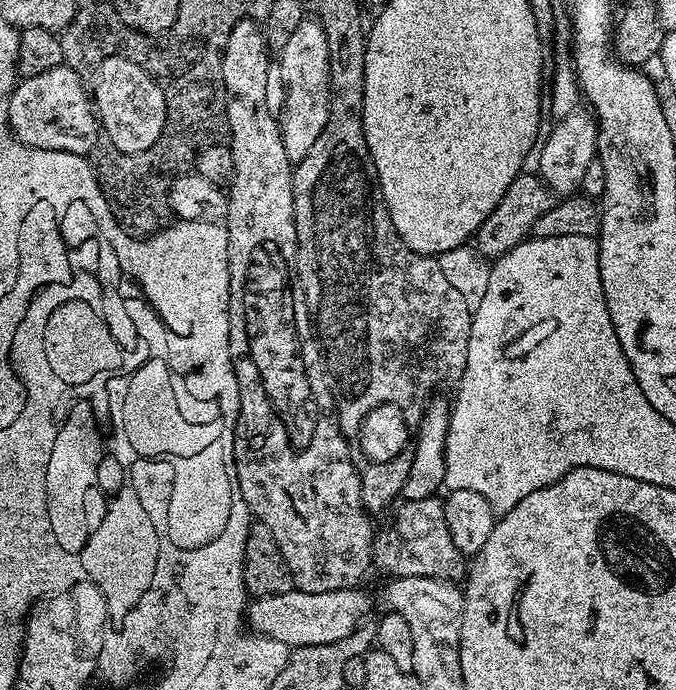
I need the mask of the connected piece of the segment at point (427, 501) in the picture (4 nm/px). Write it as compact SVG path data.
M435 495L422 498L421 501L405 500L395 509L396 521L392 528L384 528L375 533L372 542L372 563L378 569L389 572L389 577L405 576L406 578L438 578L460 582L466 576L466 557L454 546L454 538L450 538L450 530L446 526L444 505Z

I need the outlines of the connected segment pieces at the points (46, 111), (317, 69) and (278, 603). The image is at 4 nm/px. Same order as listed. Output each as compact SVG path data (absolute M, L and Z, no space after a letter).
M65 64L21 79L7 106L13 134L28 148L89 155L102 132L82 79L78 72Z
M314 18L303 27L294 27L294 34L278 49L278 67L284 83L284 106L279 113L280 133L288 159L299 162L310 154L310 146L326 126L330 114L330 50L326 48L326 34L319 19Z
M363 587L326 590L322 594L310 594L293 590L286 594L261 596L253 599L246 609L246 620L261 636L269 636L295 650L302 646L322 646L338 642L365 623L368 612L368 596Z

